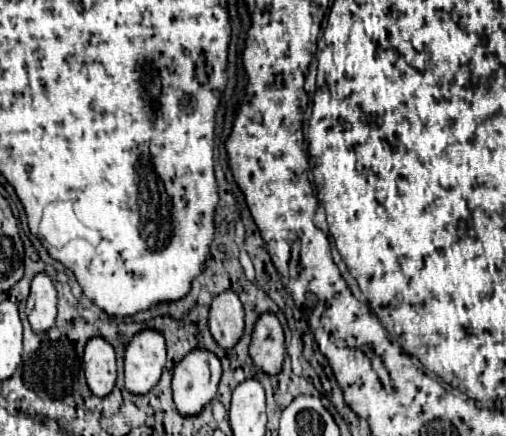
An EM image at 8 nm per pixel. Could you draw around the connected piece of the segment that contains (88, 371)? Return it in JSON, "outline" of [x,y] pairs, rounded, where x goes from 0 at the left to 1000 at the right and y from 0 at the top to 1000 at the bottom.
{"outline":[[[180,775],[168,794],[168,867],[180,899],[196,913],[211,908],[231,872],[227,807],[204,775]]]}

